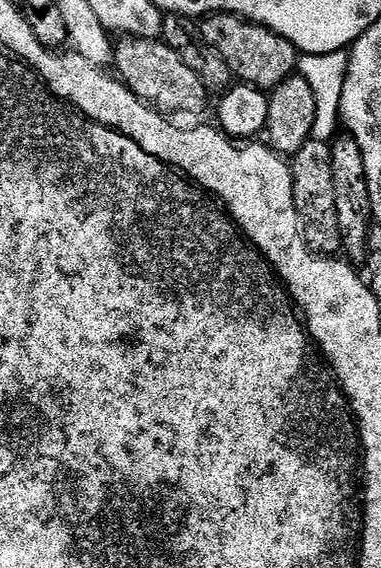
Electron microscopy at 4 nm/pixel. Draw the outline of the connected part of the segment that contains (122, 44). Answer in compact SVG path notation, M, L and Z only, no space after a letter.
M120 36L114 46L113 69L118 80L126 85L134 97L147 102L152 109L175 115L171 113L199 113L206 107L209 100L207 88L190 67L181 63L181 55L177 55L177 51L169 48L163 40L149 41L140 37Z

